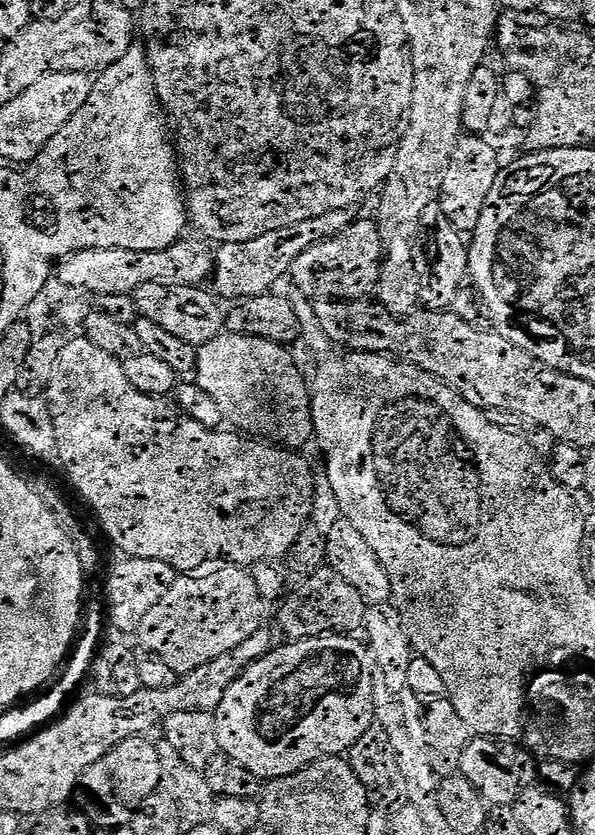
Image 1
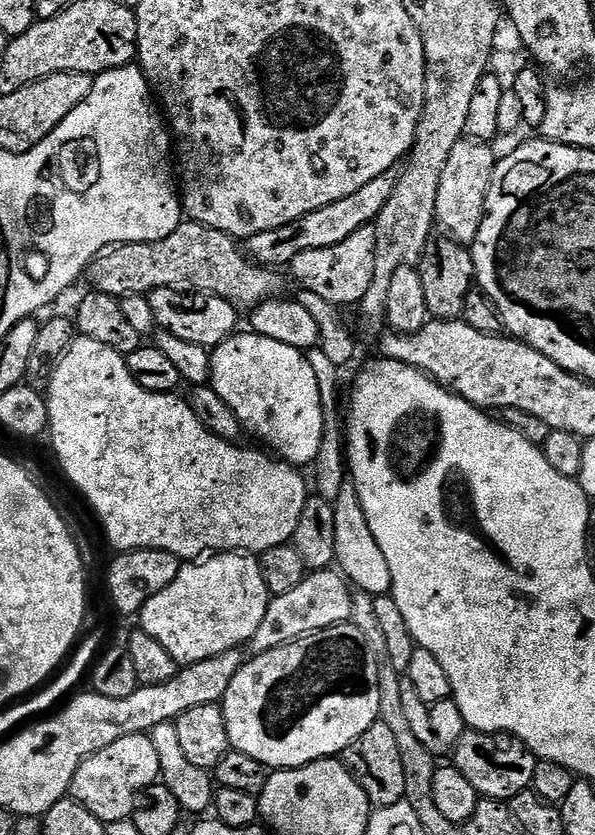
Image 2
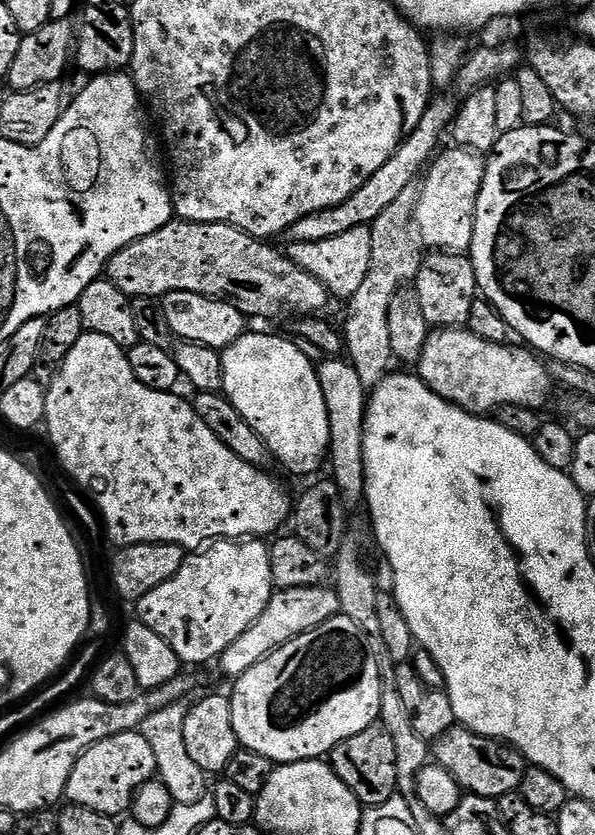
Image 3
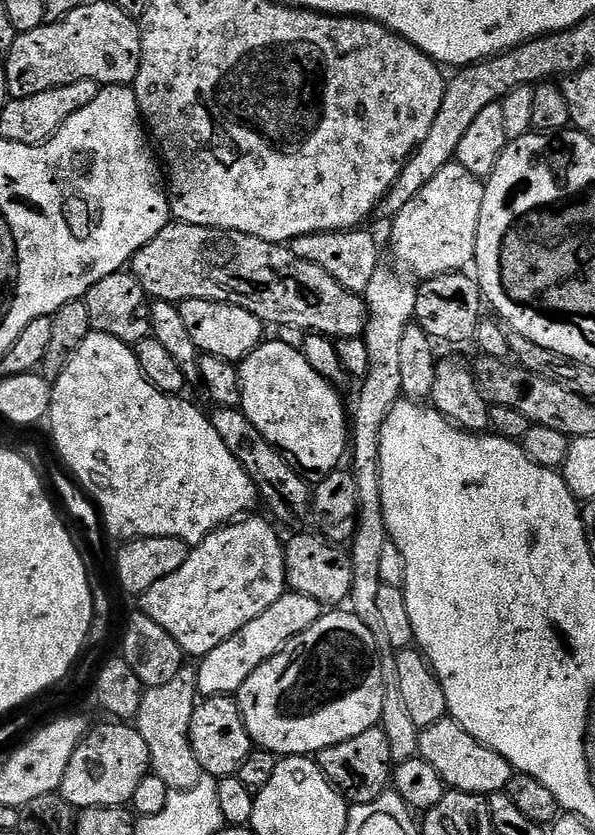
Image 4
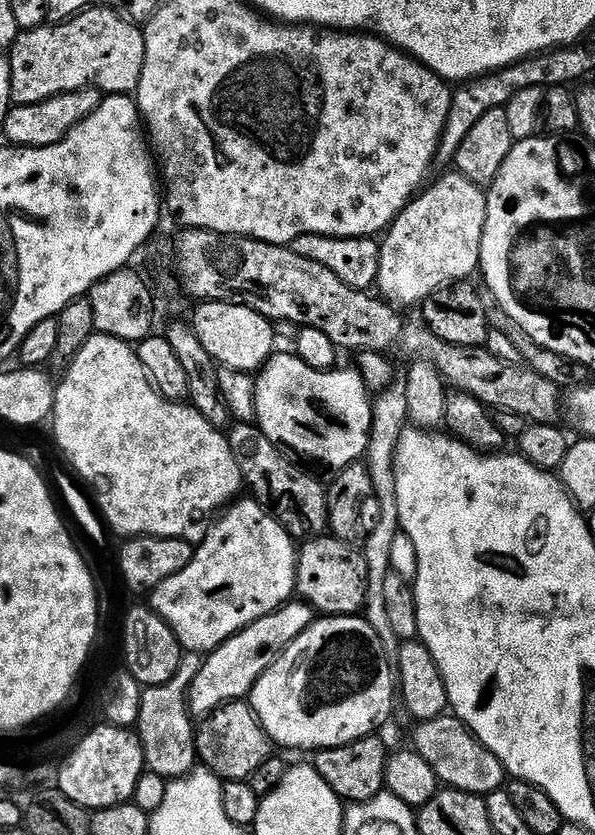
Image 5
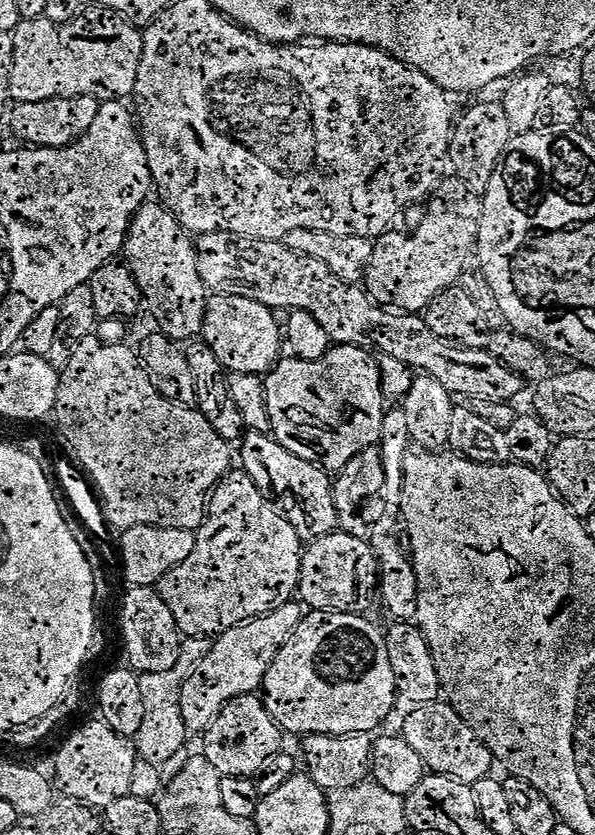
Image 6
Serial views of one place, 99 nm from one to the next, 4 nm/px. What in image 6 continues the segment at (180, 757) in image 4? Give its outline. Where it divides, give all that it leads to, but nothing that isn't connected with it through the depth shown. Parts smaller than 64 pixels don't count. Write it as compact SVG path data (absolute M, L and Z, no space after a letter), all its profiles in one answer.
M203 636L185 639L180 646L180 657L174 670L166 670L162 674L143 674L140 676L142 698L146 698L146 715L142 721L142 730L134 737L139 759L167 766L184 748L190 739L186 722L182 718L182 686L186 686L186 678L194 674L198 662L206 658L212 649L212 640Z

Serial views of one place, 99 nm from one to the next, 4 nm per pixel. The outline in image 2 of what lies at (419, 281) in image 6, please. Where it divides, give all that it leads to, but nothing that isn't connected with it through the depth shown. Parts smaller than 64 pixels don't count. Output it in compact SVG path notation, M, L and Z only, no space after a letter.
M460 139L454 150L450 150L450 158L446 158L446 166L442 170L442 182L438 182L436 224L444 227L441 229L453 240L465 246L471 245L478 234L478 226L482 226L486 198L498 159L498 152L492 147L488 142Z

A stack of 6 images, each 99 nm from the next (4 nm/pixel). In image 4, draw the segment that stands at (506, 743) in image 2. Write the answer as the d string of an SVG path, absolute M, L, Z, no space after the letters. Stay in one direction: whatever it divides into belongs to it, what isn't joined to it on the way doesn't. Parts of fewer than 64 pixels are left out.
M438 718L428 728L419 729L419 759L430 762L449 789L457 792L474 792L487 797L493 792L503 792L512 781L514 769L502 754L490 750L478 738L471 736L457 720Z

